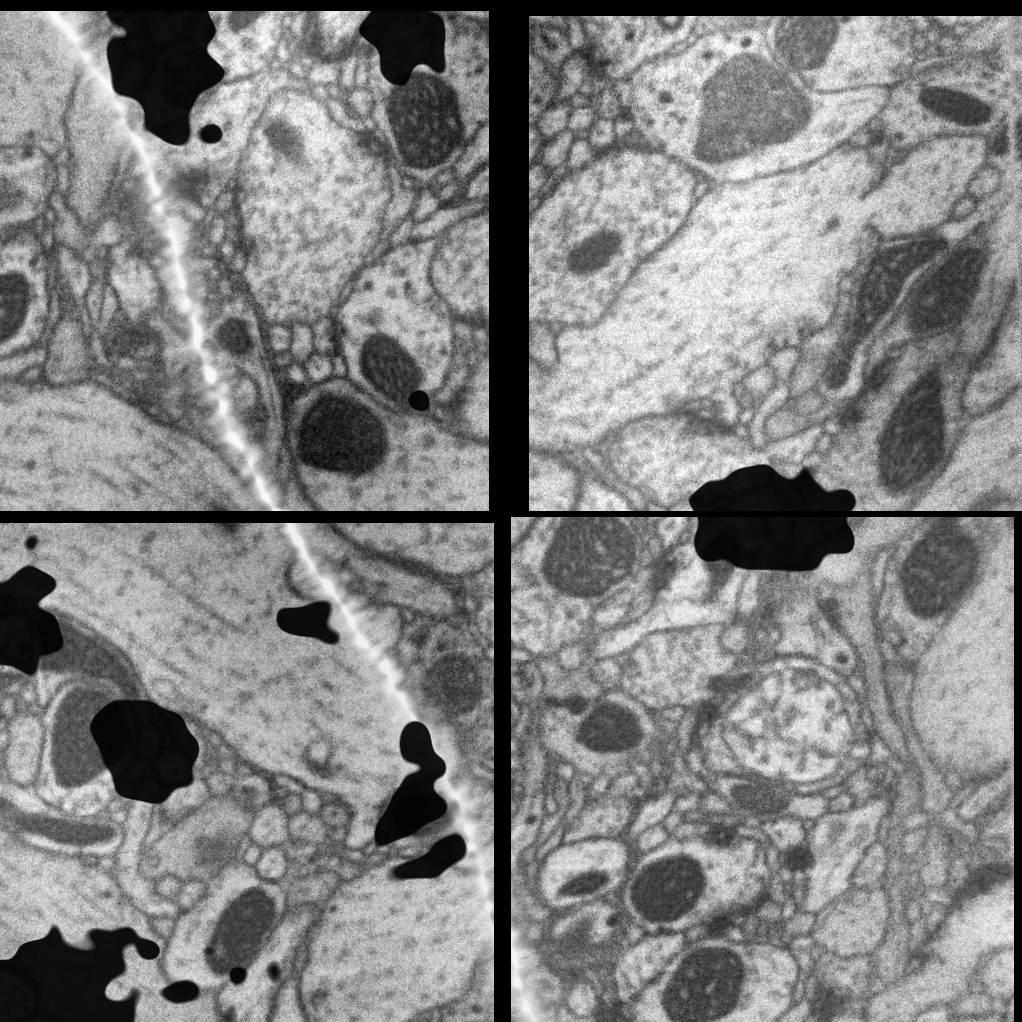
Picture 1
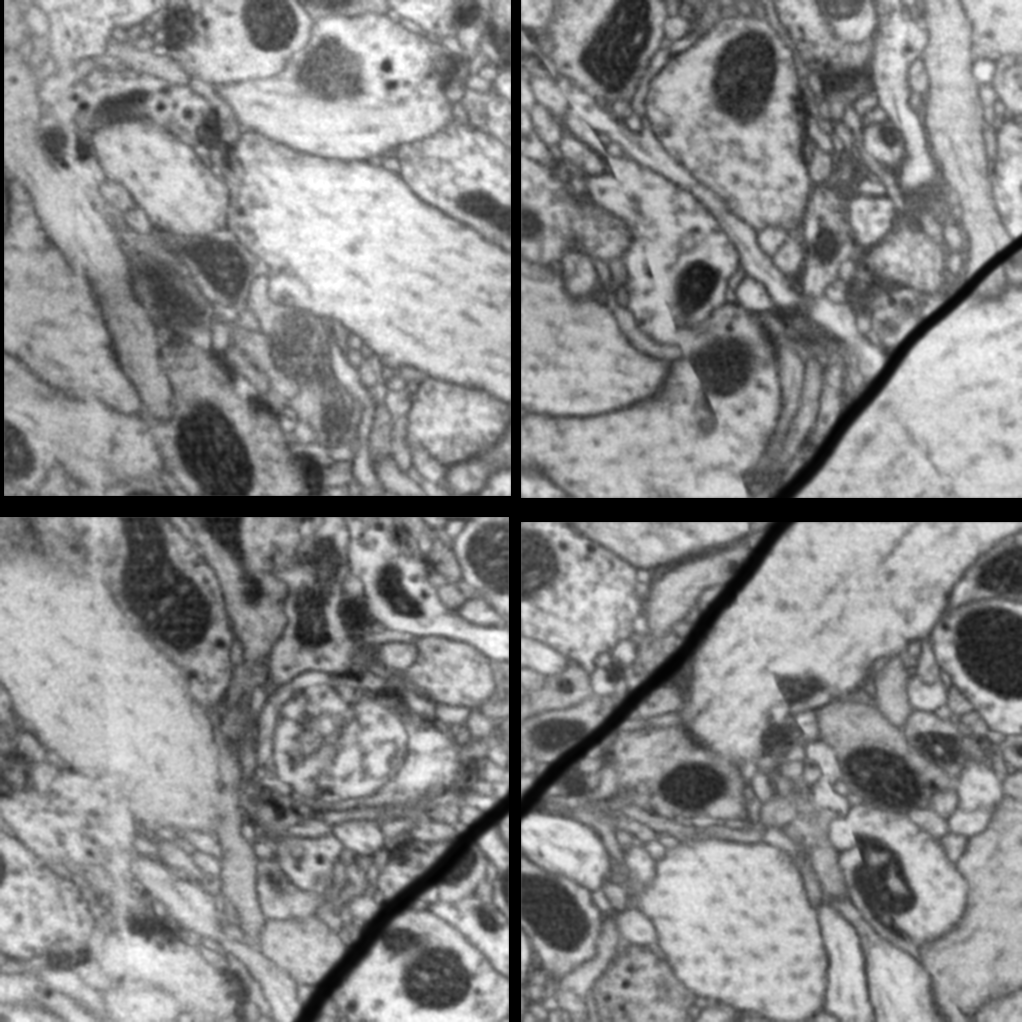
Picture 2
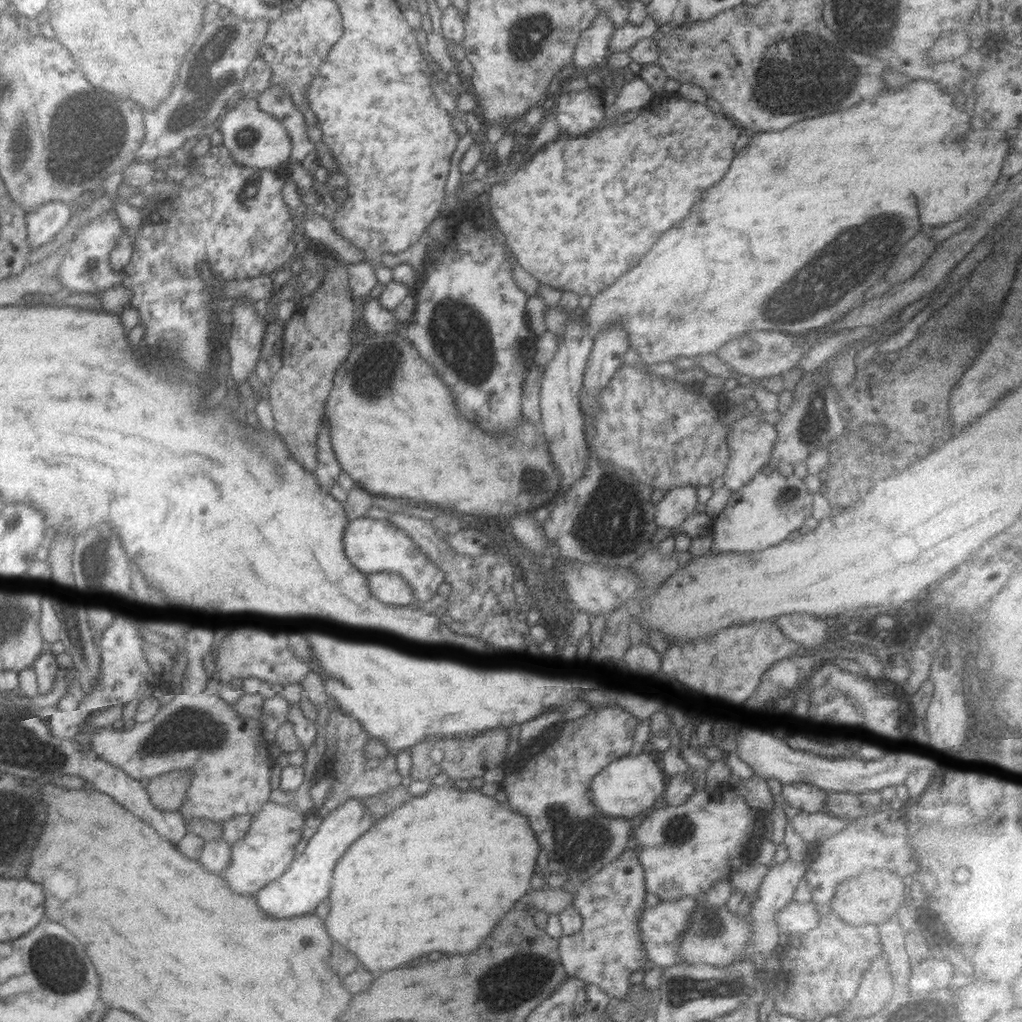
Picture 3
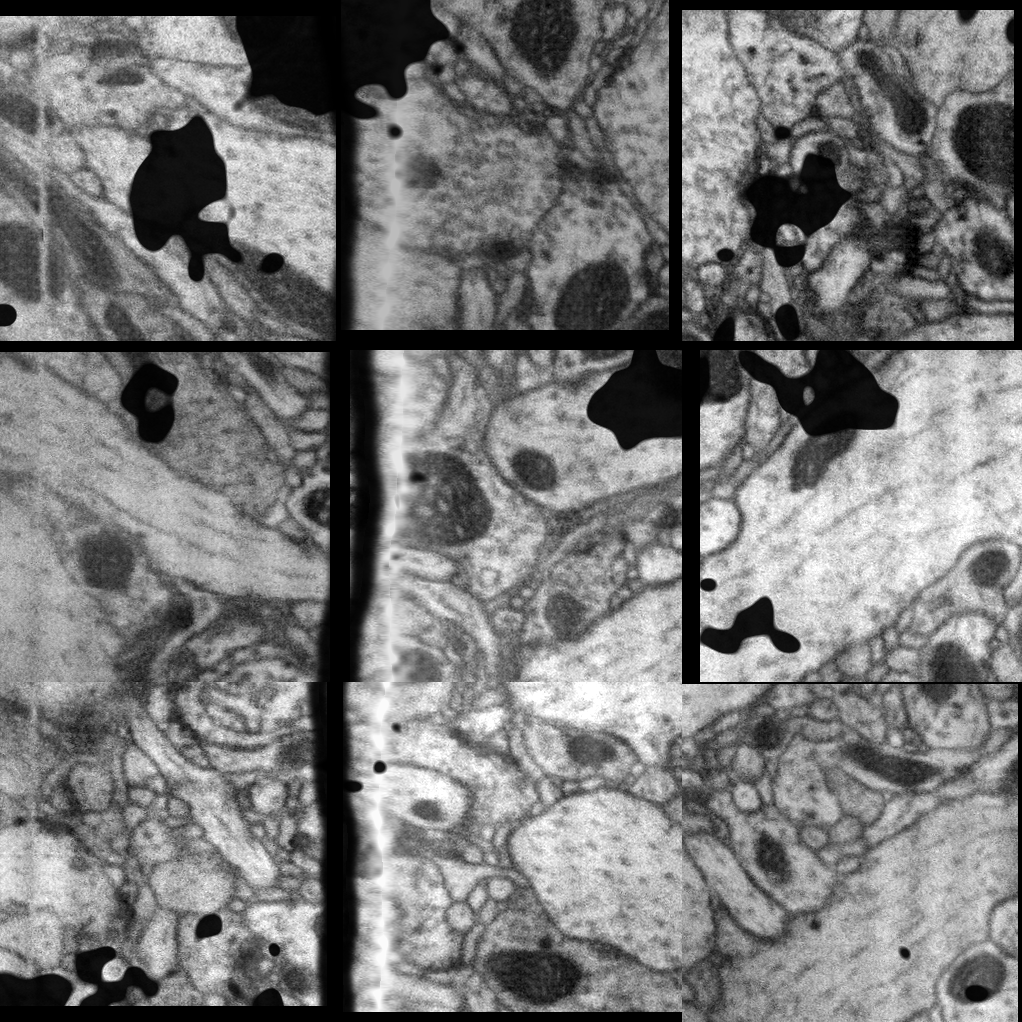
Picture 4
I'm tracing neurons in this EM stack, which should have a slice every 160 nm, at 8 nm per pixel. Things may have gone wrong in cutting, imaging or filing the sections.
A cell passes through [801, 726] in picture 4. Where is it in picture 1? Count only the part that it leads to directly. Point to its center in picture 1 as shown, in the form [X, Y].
[177, 801]

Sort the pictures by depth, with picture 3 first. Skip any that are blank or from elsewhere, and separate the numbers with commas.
3, 4, 1, 2

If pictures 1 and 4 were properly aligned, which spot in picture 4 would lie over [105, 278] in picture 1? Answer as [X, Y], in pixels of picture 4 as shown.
[888, 222]

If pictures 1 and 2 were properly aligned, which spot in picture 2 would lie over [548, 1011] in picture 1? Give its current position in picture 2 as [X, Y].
[591, 986]

